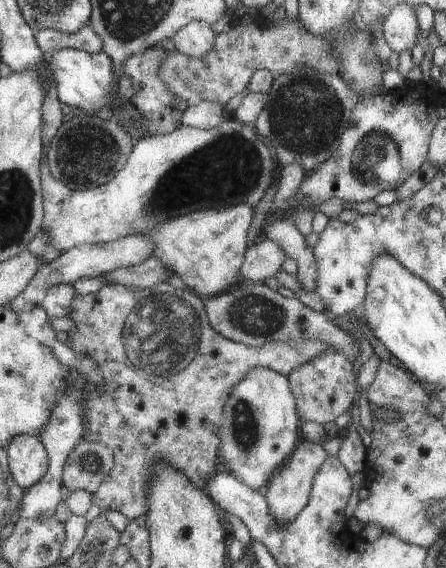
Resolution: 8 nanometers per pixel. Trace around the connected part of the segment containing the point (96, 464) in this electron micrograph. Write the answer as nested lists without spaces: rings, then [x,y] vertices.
[[[80,438],[71,449],[62,469],[62,487],[66,494],[75,490],[87,491],[89,494],[95,493],[112,467],[111,449],[99,441]]]

